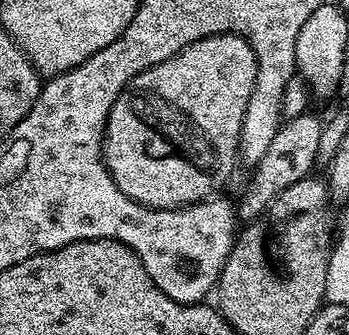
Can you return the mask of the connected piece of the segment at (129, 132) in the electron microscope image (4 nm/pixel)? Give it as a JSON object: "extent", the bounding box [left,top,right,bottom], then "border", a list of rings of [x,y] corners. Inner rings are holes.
{"extent":[104,35,256,211],"border":[[[211,35],[205,39],[194,41],[186,45],[174,57],[138,73],[122,89],[118,101],[108,114],[106,129],[104,130],[104,164],[114,177],[114,185],[126,193],[134,201],[142,205],[152,207],[156,211],[162,209],[174,209],[175,207],[188,207],[192,203],[202,203],[205,199],[219,196],[220,191],[232,179],[232,174],[236,171],[236,163],[240,159],[240,130],[242,129],[242,117],[246,117],[246,105],[250,101],[250,93],[254,93],[254,81],[256,80],[256,54],[247,39],[243,35]]]}

